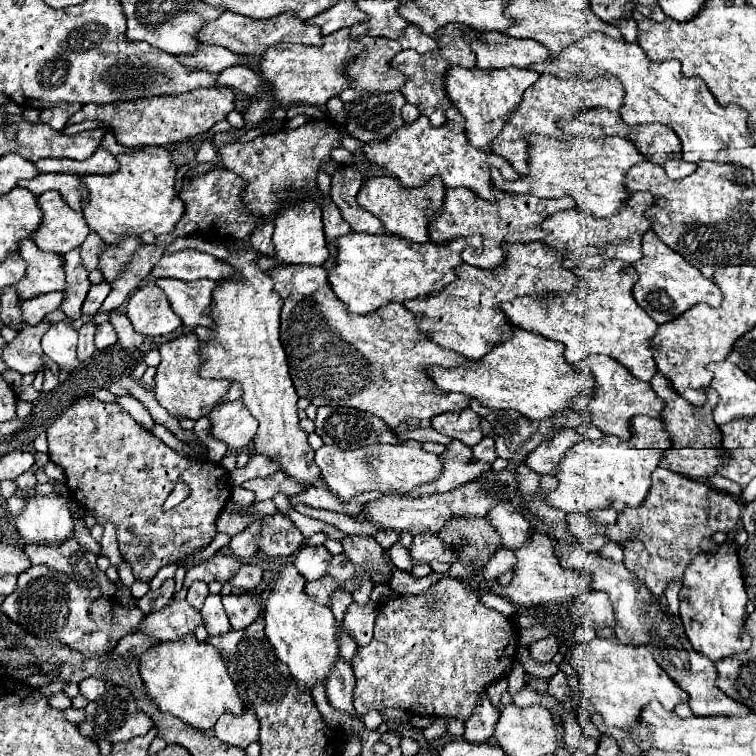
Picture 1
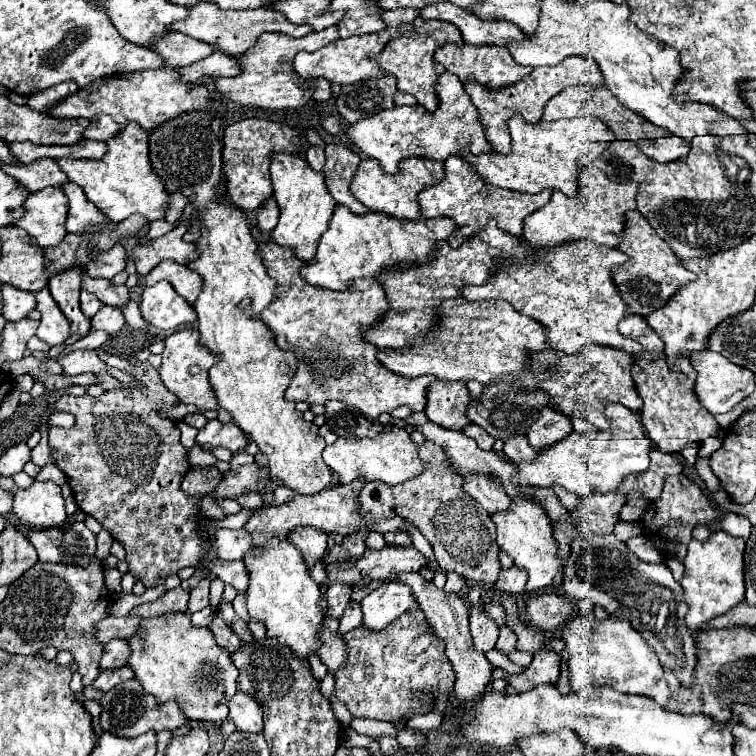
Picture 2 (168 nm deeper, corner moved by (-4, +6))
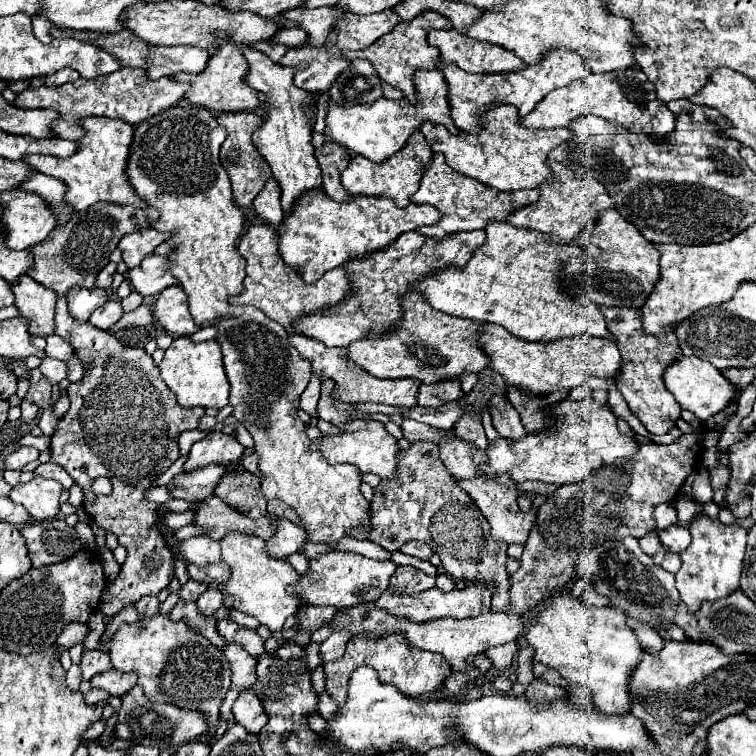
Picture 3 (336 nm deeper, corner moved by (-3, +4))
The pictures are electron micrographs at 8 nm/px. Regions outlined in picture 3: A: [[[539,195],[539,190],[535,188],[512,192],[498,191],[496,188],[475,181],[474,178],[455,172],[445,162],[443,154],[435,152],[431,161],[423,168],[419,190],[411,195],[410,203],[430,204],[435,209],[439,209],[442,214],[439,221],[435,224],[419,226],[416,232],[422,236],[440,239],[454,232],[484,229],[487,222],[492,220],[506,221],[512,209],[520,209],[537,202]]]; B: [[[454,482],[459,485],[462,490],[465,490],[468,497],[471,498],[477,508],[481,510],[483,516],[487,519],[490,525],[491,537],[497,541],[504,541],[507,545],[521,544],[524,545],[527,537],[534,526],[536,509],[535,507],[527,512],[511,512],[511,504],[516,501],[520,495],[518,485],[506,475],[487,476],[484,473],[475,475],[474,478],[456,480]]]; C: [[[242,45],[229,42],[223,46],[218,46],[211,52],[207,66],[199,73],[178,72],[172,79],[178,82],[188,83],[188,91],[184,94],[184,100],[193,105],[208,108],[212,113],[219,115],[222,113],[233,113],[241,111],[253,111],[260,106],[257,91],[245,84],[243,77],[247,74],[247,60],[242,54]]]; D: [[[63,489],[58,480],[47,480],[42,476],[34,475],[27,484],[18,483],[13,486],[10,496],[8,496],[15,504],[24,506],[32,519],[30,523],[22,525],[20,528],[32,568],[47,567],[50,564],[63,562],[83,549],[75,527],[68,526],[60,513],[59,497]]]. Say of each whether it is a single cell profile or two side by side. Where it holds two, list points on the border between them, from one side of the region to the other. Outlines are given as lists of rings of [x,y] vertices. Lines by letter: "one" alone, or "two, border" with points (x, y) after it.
A: one
B: one
C: one
D: two, border (60, 516), (42, 521), (32, 521)

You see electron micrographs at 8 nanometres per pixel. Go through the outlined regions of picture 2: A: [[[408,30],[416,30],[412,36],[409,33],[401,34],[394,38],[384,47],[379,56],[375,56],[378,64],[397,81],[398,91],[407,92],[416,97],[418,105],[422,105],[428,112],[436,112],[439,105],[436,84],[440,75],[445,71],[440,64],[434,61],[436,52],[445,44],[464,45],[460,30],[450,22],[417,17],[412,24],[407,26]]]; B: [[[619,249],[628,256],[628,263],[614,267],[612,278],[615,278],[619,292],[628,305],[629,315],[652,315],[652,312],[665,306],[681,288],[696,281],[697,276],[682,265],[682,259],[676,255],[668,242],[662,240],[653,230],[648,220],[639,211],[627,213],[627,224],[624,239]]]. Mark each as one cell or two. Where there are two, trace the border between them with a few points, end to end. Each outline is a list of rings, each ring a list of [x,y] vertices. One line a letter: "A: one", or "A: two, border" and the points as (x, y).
A: one
B: one

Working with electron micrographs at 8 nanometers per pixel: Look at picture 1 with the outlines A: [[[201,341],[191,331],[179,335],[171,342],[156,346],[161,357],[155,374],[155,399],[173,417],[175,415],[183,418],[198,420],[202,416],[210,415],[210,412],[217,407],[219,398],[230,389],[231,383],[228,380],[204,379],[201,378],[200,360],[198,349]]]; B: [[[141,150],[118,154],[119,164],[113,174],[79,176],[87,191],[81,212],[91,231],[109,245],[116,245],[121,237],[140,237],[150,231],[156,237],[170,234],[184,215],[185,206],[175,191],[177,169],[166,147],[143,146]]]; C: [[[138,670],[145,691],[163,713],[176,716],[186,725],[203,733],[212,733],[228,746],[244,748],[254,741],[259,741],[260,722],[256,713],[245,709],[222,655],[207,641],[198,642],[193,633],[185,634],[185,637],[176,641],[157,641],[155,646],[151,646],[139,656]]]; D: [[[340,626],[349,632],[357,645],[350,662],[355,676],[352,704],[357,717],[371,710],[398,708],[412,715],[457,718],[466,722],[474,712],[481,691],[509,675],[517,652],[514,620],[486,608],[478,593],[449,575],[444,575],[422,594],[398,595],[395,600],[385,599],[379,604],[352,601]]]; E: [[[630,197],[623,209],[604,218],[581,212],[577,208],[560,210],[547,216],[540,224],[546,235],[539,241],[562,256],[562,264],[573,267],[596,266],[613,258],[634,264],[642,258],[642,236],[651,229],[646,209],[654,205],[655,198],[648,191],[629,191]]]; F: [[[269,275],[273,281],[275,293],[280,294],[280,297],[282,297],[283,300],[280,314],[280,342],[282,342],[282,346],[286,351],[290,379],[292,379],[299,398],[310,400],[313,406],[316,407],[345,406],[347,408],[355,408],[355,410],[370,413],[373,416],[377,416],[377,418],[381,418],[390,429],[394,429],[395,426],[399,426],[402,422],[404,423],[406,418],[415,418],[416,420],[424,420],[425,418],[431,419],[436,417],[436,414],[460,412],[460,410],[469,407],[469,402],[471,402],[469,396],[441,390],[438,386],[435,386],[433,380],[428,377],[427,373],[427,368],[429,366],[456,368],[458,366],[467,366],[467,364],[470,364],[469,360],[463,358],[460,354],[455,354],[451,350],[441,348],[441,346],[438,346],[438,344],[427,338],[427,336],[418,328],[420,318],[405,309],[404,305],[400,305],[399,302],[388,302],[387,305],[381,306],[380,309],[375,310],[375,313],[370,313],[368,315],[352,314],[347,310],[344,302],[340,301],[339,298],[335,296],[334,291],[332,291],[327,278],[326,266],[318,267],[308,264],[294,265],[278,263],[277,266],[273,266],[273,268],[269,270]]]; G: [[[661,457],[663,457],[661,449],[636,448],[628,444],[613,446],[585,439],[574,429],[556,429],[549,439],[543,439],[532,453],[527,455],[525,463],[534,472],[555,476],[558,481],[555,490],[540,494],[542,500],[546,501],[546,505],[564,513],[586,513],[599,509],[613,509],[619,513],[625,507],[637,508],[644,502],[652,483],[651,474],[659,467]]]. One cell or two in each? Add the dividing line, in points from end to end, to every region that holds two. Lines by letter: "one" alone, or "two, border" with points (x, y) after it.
A: one
B: one
C: two, border (244, 708), (238, 714), (225, 711), (215, 721), (212, 732)
D: two, border (379, 604), (371, 639), (364, 645), (357, 647)
E: one
F: one
G: two, border (585, 439), (578, 441), (559, 459), (555, 475)

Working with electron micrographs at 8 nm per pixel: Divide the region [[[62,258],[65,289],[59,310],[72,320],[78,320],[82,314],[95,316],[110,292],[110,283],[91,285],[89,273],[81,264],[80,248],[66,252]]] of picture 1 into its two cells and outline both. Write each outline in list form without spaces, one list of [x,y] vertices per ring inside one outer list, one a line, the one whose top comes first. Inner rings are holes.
[[[74,248],[62,255],[65,275],[63,301],[60,303],[62,312],[72,320],[82,316],[82,303],[86,299],[91,285],[89,273],[81,264],[80,248]]]
[[[107,281],[90,285],[86,299],[84,299],[84,303],[82,303],[82,314],[95,316],[99,313],[99,308],[102,306],[102,303],[105,302],[105,298],[107,298],[110,289],[110,283]]]

